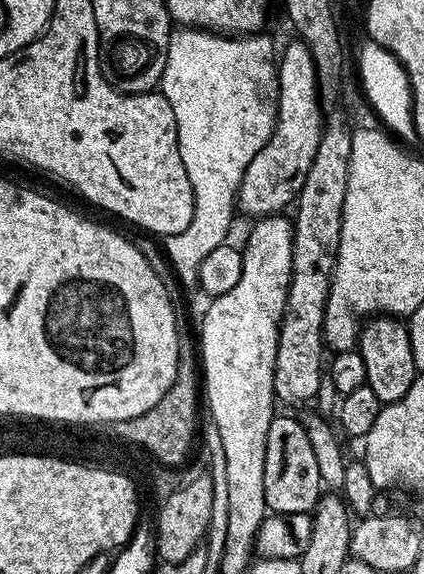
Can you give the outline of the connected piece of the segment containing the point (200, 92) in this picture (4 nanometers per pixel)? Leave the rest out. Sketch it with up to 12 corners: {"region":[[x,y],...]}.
{"region":[[171,34],[161,92],[193,187],[167,257],[194,282],[269,143],[277,45]]}

